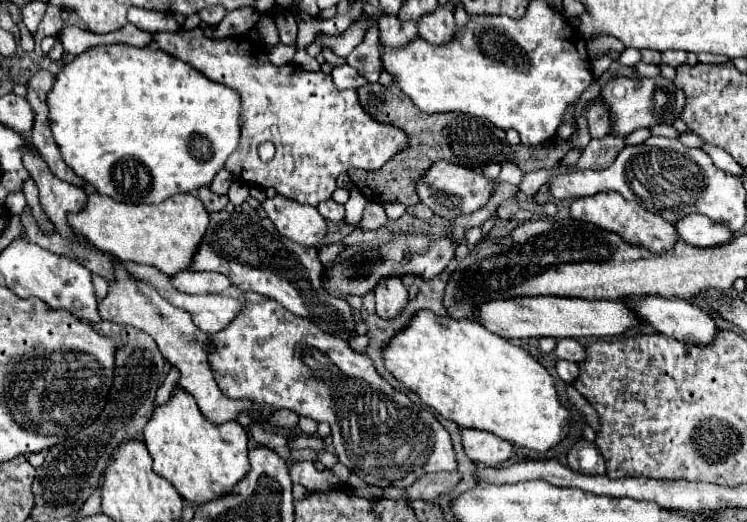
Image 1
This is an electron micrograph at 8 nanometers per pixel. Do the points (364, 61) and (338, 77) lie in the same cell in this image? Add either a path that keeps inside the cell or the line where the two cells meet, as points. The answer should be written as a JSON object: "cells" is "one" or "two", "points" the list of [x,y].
{"cells":"two","points":[[347,64],[358,70],[358,72],[362,74],[362,76],[368,81],[368,84]]}

